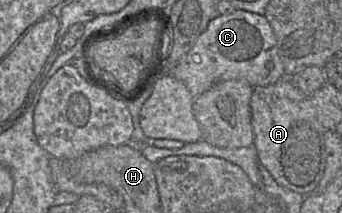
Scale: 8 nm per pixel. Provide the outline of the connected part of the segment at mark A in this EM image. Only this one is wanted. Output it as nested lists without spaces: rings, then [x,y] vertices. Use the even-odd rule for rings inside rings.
[[[289,79],[261,87],[254,87],[251,101],[253,146],[258,160],[275,181],[297,193],[309,195],[323,177],[326,166],[324,133],[310,100]]]

